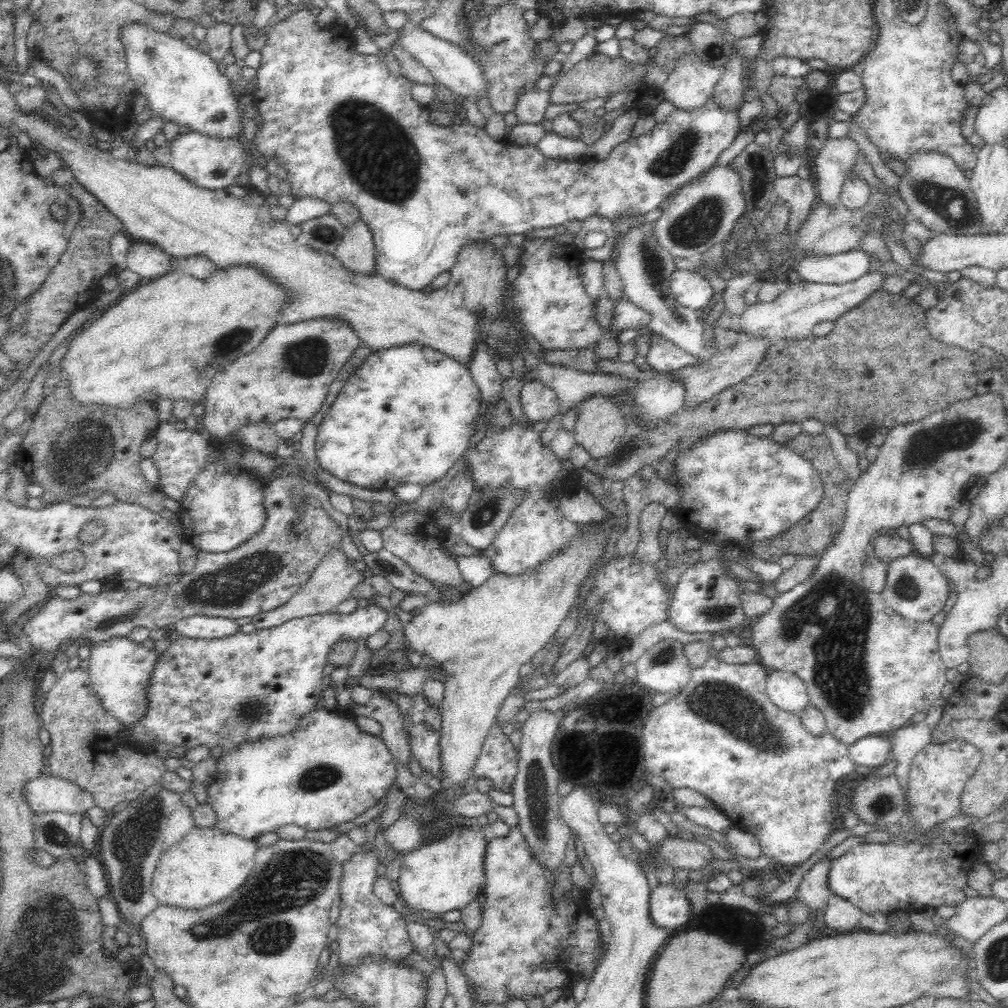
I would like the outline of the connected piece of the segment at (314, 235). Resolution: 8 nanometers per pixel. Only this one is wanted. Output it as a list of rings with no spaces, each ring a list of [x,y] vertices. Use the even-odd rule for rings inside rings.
[[[328,212],[299,224],[301,240],[315,251],[333,254],[344,236],[344,225]]]

